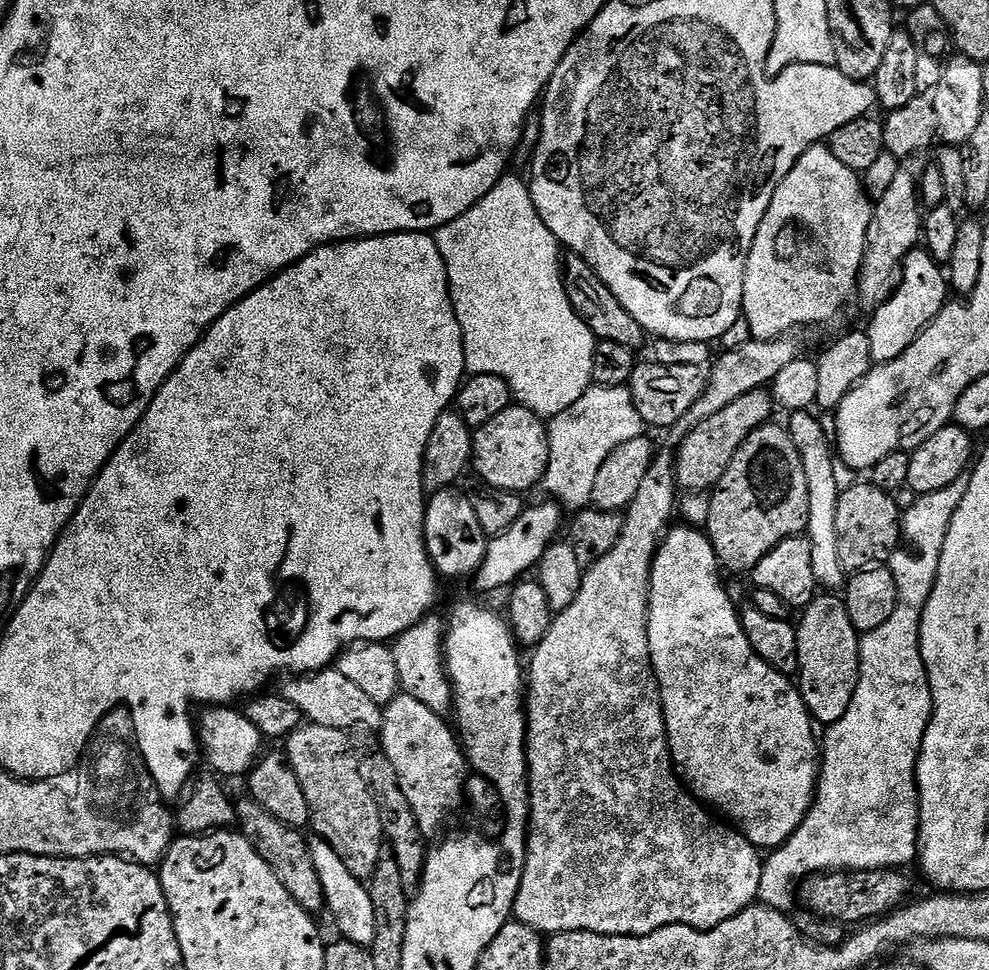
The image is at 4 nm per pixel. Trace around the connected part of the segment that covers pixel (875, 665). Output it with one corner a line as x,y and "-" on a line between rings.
971,471
963,472
956,481
950,482
950,486
944,487
943,490
934,490
934,494
917,496
912,506
903,509
900,518
900,531
903,543
905,545
908,543
908,548
904,548
905,546
897,547
896,553
891,556
886,565
894,574
894,582
898,586
898,606
894,610
894,614
890,614
890,619
883,626
878,626
878,630
865,632
860,637
860,681
858,682
858,690
854,690
854,698
850,702
846,714
842,714
842,718
838,718
838,722
827,725
825,732
828,733
822,736
822,763
818,768
816,795
812,807
808,810
808,817
800,823
796,833
781,848
769,851
766,859
763,861
762,878
758,882
759,903
788,914
793,911
792,900
794,904
794,889
797,887
798,882
814,872
900,870
905,867
903,864
908,864
911,860
913,863
917,859
920,846
920,792
916,788
916,763
920,757
920,747
932,717
932,691
930,690
930,682
926,674
926,666
922,662
922,650
920,649
922,610
926,610
926,602
930,602
930,590
934,590
934,582
938,578
938,562
942,558
942,546
946,546
946,534
950,530
950,522
954,518
954,513
958,511
958,506
962,506
962,498
966,498
966,490
970,486
971,477

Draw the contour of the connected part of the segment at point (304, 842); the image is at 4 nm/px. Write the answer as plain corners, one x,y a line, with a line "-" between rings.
237,799
235,806
239,831
251,840
256,852
274,870
274,874
278,874
278,882
286,886
290,898
294,898
294,902
298,902
302,910
313,914
323,913
325,902
322,883
310,856
309,837
299,828
291,828
286,826
286,822
278,822
278,818
274,818
274,814
270,814
270,810
266,810
266,806
262,806
257,800

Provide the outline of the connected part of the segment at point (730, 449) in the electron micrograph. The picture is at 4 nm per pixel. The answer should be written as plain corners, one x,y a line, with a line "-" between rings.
759,388
750,394
742,394
742,398
734,398
726,406
726,410
718,410
718,414
706,418
694,430
690,430
679,441
680,449
675,449
676,483
685,493
707,493
720,483
722,474
734,462
734,454
763,424
773,419
774,401
771,391

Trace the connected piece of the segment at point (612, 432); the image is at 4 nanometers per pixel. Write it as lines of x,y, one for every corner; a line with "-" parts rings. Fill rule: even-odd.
628,386
590,387
582,394
582,398
578,398
578,402
574,402
574,406
570,406
568,410
562,410
562,414
551,417
546,427
548,429
548,465
542,481
542,489
544,488
545,494
548,495
545,497
551,498
565,509
572,508
571,510
583,509
591,501
594,494
594,478
597,477
598,470
606,462
606,458
610,458
610,454
618,450
622,442
630,442
630,438
638,438
646,432
644,419
642,414
638,414
638,406
634,406
632,390

